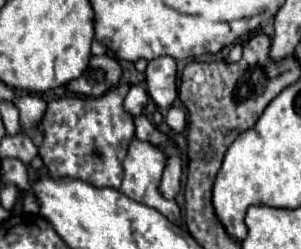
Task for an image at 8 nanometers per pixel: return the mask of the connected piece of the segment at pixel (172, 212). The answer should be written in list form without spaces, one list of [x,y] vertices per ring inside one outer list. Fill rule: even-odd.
[[[134,138],[128,148],[128,156],[124,158],[124,180],[120,192],[140,204],[156,208],[170,222],[180,224],[180,208],[176,202],[168,202],[158,192],[164,164],[166,158],[158,148]]]

